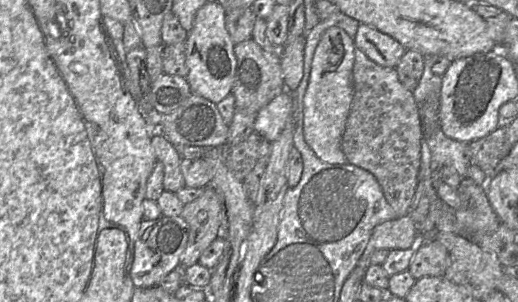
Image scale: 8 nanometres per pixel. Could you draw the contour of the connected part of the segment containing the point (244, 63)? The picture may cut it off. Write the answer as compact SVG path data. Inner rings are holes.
M251 38L234 45L234 54L236 70L231 93L235 97L236 109L257 114L260 109L286 90L279 51L268 52Z

